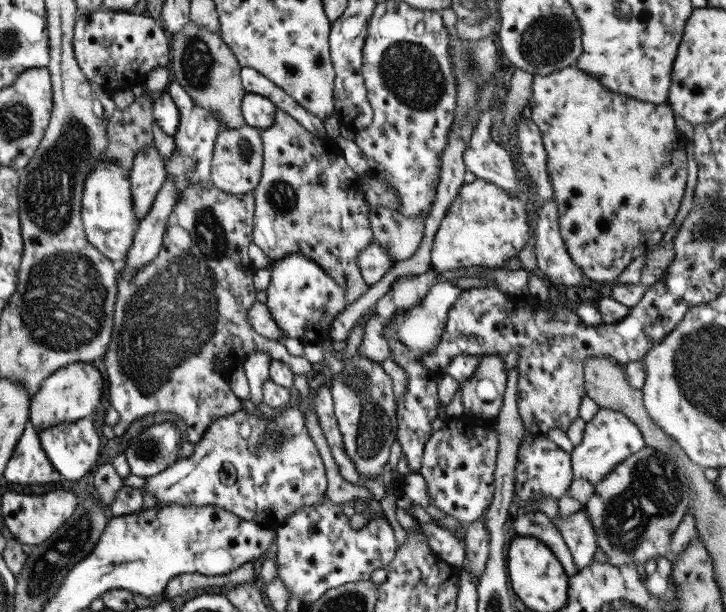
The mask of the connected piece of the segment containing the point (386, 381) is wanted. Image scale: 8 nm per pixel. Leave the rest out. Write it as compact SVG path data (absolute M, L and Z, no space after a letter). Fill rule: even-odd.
M354 353L341 372L328 377L336 426L342 448L362 479L375 479L388 463L391 444L396 441L396 412L392 382L380 363Z

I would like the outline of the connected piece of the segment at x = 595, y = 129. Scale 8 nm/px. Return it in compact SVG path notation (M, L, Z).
M575 65L559 68L549 74L535 74L528 106L530 119L540 130L541 140L547 155L547 176L553 189L553 200L557 203L558 227L565 250L571 257L572 262L582 270L582 275L589 281L611 284L633 259L642 256L650 248L657 246L665 231L668 230L673 218L675 218L686 184L687 154L685 153L685 145L687 138L676 127L673 118L674 112L667 104L642 103L640 100L627 95L611 92L597 79L594 79L589 73L581 71Z

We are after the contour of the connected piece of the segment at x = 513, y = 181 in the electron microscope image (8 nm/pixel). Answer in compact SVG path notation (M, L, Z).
M489 108L480 113L478 123L475 125L474 131L468 140L467 148L463 151L462 159L466 170L472 172L477 179L489 181L497 188L502 188L503 192L512 194L518 192L520 188L517 184L516 170L512 163L512 158L501 144L495 144L490 136L491 112Z

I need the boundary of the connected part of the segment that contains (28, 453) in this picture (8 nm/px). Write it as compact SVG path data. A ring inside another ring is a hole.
M27 422L15 449L2 472L11 484L45 484L60 480L60 474L51 467L39 444L39 437L31 422Z

